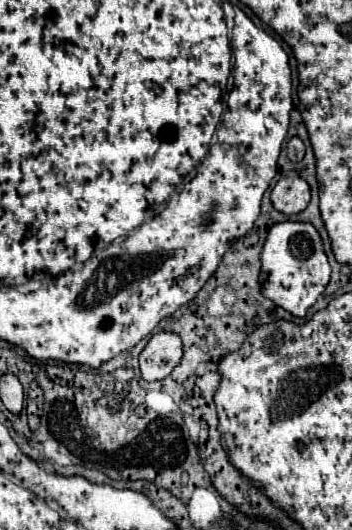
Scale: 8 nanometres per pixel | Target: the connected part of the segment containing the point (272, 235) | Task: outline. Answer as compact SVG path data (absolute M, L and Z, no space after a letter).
M283 221L275 223L265 239L261 251L261 293L275 301L285 311L305 317L307 309L317 301L317 297L325 291L329 283L331 267L327 255L323 251L321 237L311 223L297 223L297 221Z

